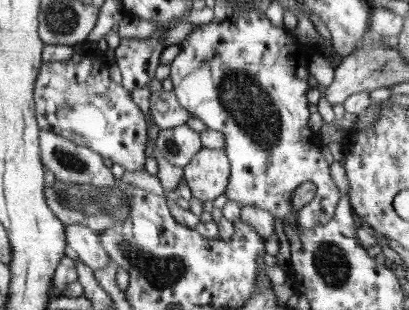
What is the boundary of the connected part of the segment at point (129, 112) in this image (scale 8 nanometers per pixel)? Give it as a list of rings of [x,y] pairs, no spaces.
[[[92,49],[92,56],[87,52],[76,51],[68,60],[62,62],[44,63],[39,70],[39,76],[35,82],[34,98],[39,124],[43,131],[51,131],[53,134],[62,135],[63,138],[91,148],[102,159],[111,160],[116,166],[120,166],[126,172],[144,170],[146,166],[146,122],[140,112],[140,108],[132,102],[127,87],[112,82],[108,70],[110,64],[105,54]]]

